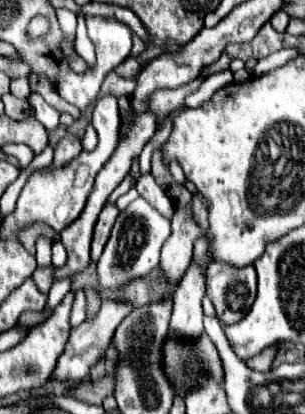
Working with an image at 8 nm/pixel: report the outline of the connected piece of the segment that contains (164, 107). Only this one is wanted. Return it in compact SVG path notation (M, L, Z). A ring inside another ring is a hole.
M203 77L201 79L195 79L183 87L177 87L177 89L163 89L161 93L153 93L153 97L149 99L149 111L157 113L159 117L159 125L163 121L163 117L167 117L169 113L177 111L177 109L183 109L183 99L197 91L197 87L203 83Z

